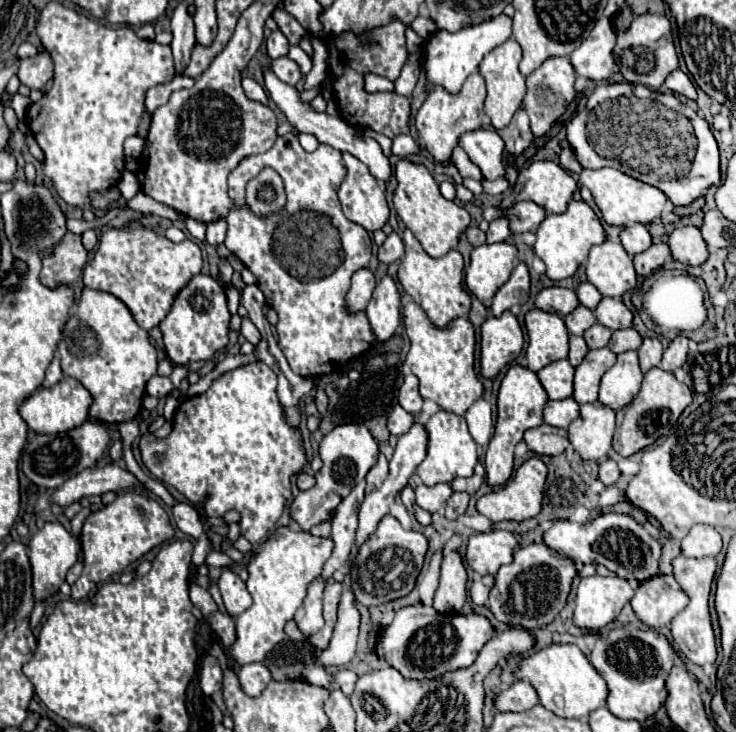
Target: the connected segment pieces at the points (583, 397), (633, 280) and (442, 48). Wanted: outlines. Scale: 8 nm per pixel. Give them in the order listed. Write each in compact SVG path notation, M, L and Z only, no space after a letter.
M593 349L585 355L583 363L575 369L575 379L573 379L573 399L583 405L583 403L593 403L597 401L597 391L599 391L599 381L603 373L615 365L615 353L611 349Z
M580 187L579 193L582 200L589 204L595 214L599 217L607 235L607 241L605 241L605 243L595 245L595 247L591 247L591 251L589 251L587 265L585 265L587 281L589 281L591 285L595 285L595 287L597 287L597 291L599 291L601 295L605 295L605 297L621 297L625 291L633 291L633 289L635 289L635 285L637 285L637 273L635 273L633 261L631 261L631 257L627 255L627 251L623 249L623 245L621 245L620 242L619 235L621 228L609 226L605 223L599 208L591 202L591 199L593 201L593 197L586 187Z
M507 15L493 17L473 27L465 27L457 33L435 31L425 45L425 75L427 75L427 91L433 87L443 87L447 93L459 93L465 79L477 71L481 59L491 53L495 47L505 43L511 37L511 19Z

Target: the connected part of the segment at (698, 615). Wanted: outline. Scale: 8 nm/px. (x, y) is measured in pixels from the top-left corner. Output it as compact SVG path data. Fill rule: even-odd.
M675 557L671 561L673 565L673 577L679 583L679 587L687 593L689 597L689 605L677 613L671 621L671 635L675 645L681 649L681 653L685 653L685 657L689 661L693 661L695 665L709 665L715 663L717 659L717 649L715 649L715 633L711 627L711 615L709 615L709 591L711 591L711 583L715 577L715 569L717 563L713 557L701 557L701 559L687 559L687 557Z

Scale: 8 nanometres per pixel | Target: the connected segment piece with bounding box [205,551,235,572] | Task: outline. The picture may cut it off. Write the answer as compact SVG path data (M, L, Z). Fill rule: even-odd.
M212 551L206 557L205 563L207 563L207 565L213 566L213 562L217 562L217 565L221 567L227 566L231 569L231 571L235 572L233 568L233 561L222 551Z

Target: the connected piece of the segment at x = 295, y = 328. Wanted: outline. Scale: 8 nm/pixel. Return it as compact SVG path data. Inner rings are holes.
M287 133L281 135L273 145L273 149L269 149L267 153L253 155L247 157L247 161L241 161L239 167L229 177L229 197L233 201L233 207L225 217L229 223L225 247L235 257L239 257L243 265L255 275L257 287L263 291L267 305L277 311L279 315L279 321L275 325L277 343L283 355L287 357L293 373L311 379L329 375L335 367L347 363L349 359L377 345L365 313L357 313L355 317L351 317L347 309L343 309L343 301L351 285L351 275L367 267L371 259L371 239L367 231L343 215L341 203L337 199L337 187L341 185L345 175L347 169L343 167L341 153L337 149L331 149L329 145L319 145L317 151L307 153L299 145L299 139ZM265 167L273 167L281 175L287 203L279 213L271 213L269 217L259 217L247 207L245 187Z

